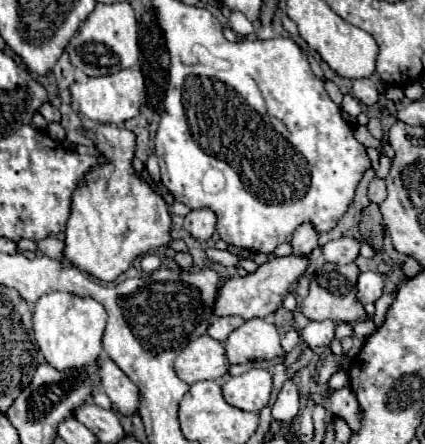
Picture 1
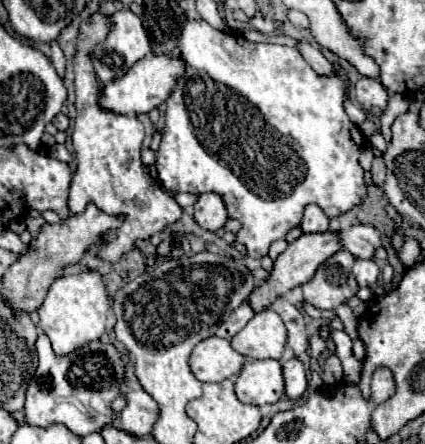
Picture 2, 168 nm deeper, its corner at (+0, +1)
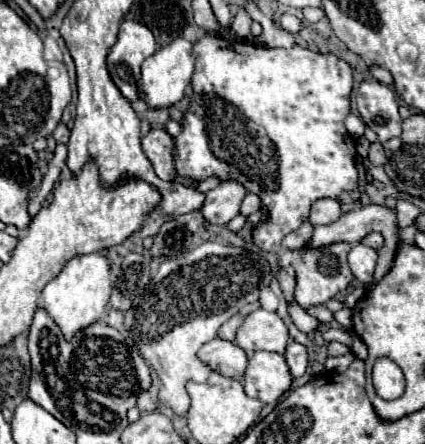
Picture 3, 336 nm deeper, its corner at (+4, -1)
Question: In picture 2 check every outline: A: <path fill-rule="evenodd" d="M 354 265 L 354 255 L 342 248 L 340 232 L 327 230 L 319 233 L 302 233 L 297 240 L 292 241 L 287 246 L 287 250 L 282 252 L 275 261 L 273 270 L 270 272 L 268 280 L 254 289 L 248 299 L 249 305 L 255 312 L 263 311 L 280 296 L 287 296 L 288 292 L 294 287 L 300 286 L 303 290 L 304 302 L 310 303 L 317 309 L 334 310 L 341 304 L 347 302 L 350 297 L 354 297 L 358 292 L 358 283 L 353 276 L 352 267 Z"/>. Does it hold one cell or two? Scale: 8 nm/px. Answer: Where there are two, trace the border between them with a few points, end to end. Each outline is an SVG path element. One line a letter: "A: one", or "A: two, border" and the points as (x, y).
A: two, border (341, 248), (338, 248), (331, 254), (314, 271), (310, 279), (299, 285)

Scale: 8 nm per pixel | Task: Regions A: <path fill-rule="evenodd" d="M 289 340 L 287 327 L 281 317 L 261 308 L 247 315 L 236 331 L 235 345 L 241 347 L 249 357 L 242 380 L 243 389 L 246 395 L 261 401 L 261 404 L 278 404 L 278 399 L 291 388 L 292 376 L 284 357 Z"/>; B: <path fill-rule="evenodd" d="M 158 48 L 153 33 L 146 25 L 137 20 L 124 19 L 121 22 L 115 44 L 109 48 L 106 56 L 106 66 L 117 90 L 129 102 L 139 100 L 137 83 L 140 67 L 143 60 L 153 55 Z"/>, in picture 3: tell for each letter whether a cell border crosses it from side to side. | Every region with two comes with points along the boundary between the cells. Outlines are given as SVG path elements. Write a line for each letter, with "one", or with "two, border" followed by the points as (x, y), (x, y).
A: two, border (283, 355), (269, 350), (257, 350), (249, 357)
B: one

